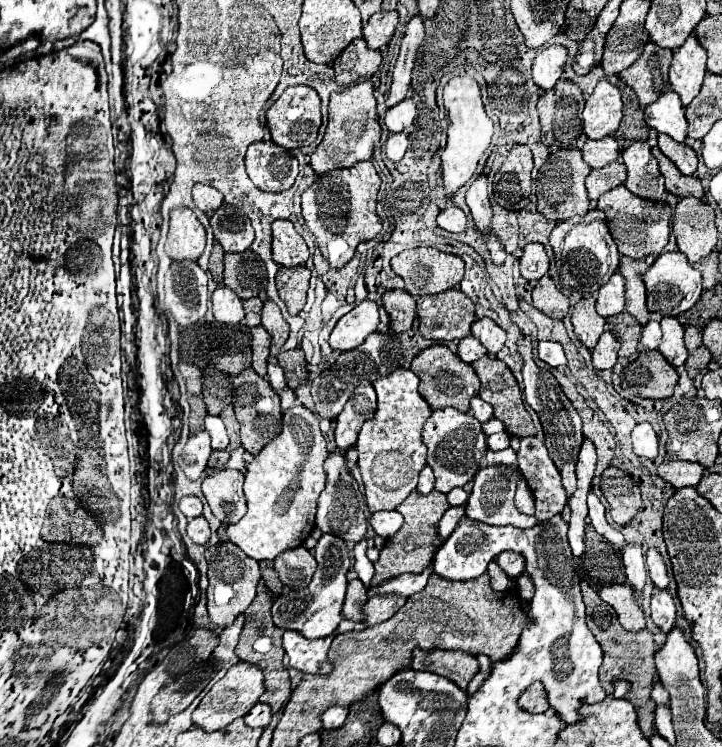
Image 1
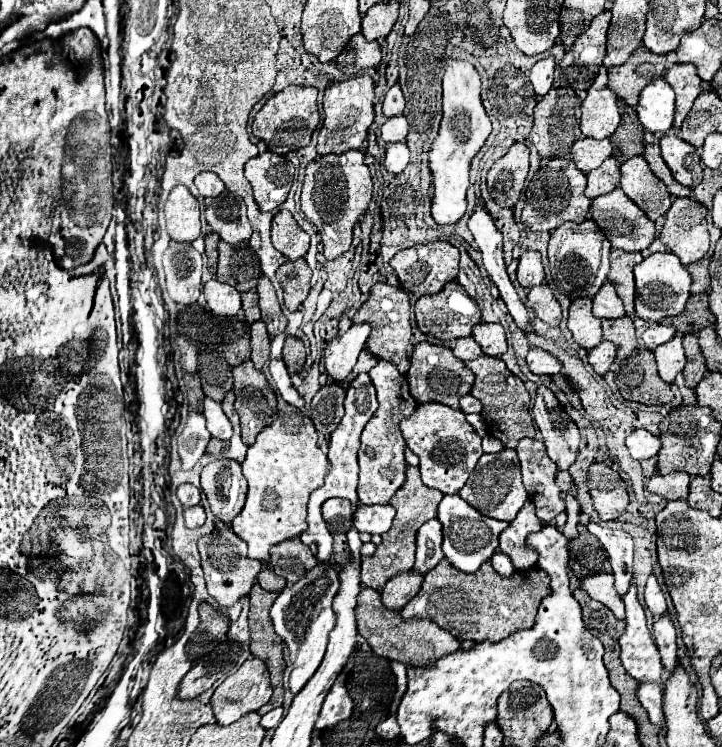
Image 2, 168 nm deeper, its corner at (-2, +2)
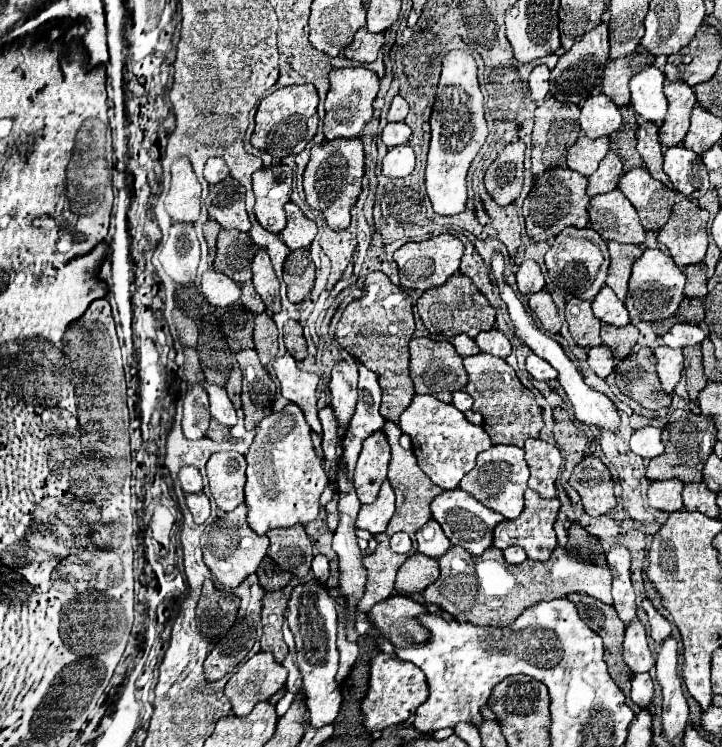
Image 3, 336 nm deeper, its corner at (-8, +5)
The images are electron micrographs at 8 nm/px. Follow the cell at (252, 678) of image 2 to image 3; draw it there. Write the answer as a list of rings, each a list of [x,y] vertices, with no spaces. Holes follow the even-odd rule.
[[[257,652],[229,678],[225,696],[235,716],[247,716],[257,702],[269,700],[287,680],[287,670],[267,652]]]

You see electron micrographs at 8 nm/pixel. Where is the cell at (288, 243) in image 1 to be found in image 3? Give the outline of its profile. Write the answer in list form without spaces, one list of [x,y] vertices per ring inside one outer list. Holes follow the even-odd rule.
[[[293,202],[285,204],[285,212],[287,212],[287,226],[281,230],[281,240],[289,246],[289,250],[299,250],[299,248],[309,248],[315,234],[317,234],[317,226],[313,220],[309,220],[301,208]]]

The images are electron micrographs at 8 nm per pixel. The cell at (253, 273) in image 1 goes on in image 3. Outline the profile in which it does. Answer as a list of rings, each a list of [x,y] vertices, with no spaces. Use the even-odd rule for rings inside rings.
[[[221,230],[217,240],[217,258],[213,268],[237,284],[249,282],[253,278],[251,264],[255,256],[255,244],[249,234],[239,230]]]

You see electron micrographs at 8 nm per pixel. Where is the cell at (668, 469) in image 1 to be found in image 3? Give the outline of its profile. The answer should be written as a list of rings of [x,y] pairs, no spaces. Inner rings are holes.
[[[671,478],[671,480],[653,480],[647,492],[649,498],[649,506],[657,508],[657,510],[665,510],[665,512],[675,512],[683,508],[683,498],[681,498],[681,490],[683,490],[683,482],[679,478]]]

